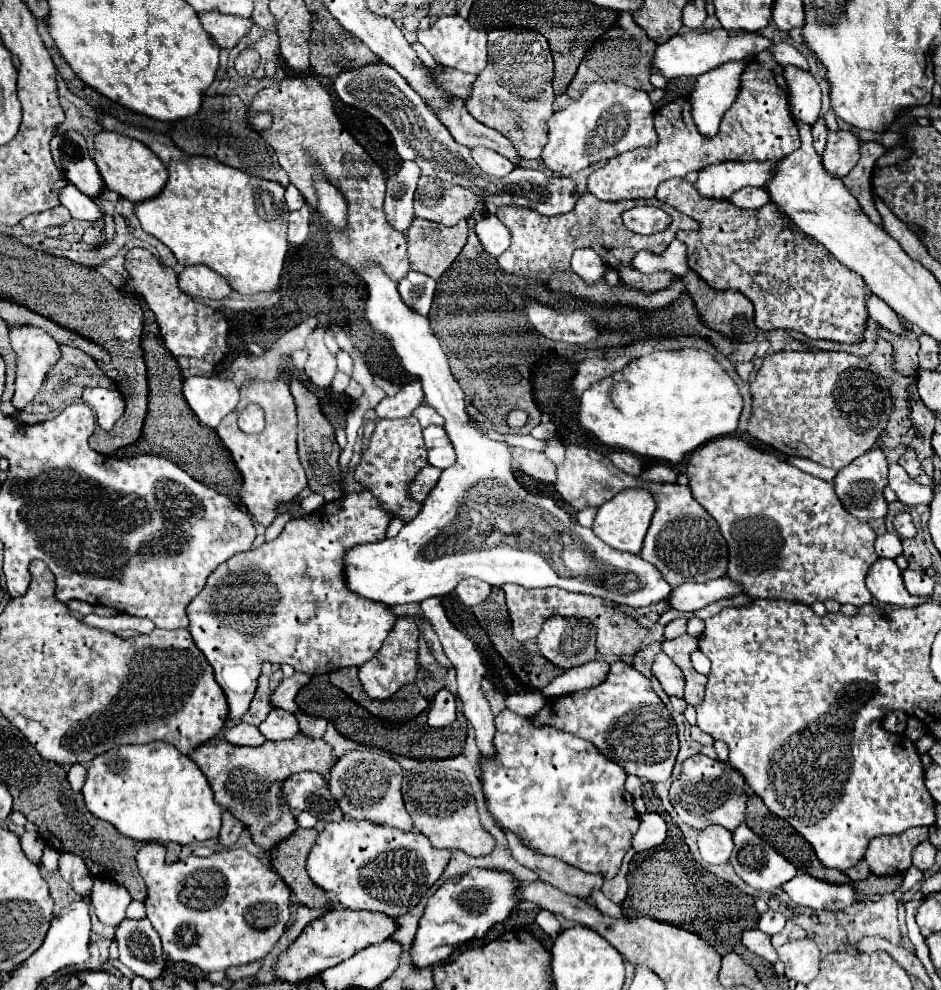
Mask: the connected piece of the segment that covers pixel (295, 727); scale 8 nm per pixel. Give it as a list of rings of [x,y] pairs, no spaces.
[[[273,709],[267,719],[259,725],[259,731],[269,739],[269,741],[281,741],[281,739],[291,739],[295,737],[301,729],[299,723],[295,719],[293,713],[281,711],[281,709]]]

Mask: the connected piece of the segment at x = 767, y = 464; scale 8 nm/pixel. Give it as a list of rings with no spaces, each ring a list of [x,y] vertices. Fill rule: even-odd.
[[[719,437],[693,451],[687,463],[689,487],[697,503],[717,521],[729,545],[727,577],[741,583],[745,593],[755,599],[785,599],[803,605],[835,599],[837,603],[863,607],[871,603],[865,587],[867,569],[879,559],[873,543],[875,531],[865,521],[855,521],[833,491],[833,485],[807,475],[775,455],[763,453],[741,437]]]

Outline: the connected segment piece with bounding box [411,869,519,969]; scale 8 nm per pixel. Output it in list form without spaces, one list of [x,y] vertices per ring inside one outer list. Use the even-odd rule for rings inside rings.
[[[473,869],[469,875],[445,881],[429,897],[419,921],[419,929],[411,945],[411,959],[415,961],[415,967],[433,967],[439,961],[445,961],[457,945],[483,937],[495,923],[503,921],[519,903],[515,883],[515,877],[509,873],[489,869]]]

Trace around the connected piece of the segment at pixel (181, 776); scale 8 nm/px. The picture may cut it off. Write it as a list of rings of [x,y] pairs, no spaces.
[[[153,741],[143,745],[121,745],[95,757],[87,763],[87,781],[81,789],[87,809],[111,823],[119,833],[135,841],[157,841],[157,843],[203,843],[219,837],[221,829],[221,807],[213,799],[213,789],[205,773],[181,751],[165,741]]]

